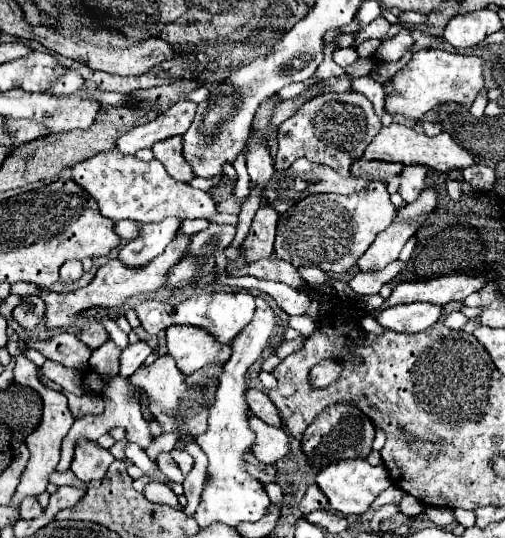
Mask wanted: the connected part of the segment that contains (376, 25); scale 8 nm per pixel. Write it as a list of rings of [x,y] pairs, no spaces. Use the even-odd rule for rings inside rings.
[[[383,16],[376,18],[368,27],[365,27],[360,31],[356,38],[356,43],[354,43],[352,47],[356,49],[361,43],[369,39],[382,40],[390,27],[391,24]]]

